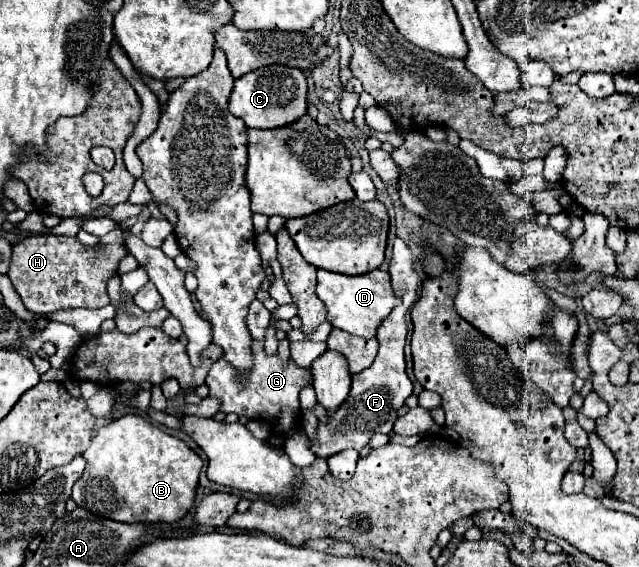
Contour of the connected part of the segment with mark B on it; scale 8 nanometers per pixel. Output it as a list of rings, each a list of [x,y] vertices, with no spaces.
[[[126,414],[102,426],[84,450],[86,470],[72,488],[72,500],[118,522],[176,522],[192,506],[202,458],[180,438],[162,432],[140,414]]]

